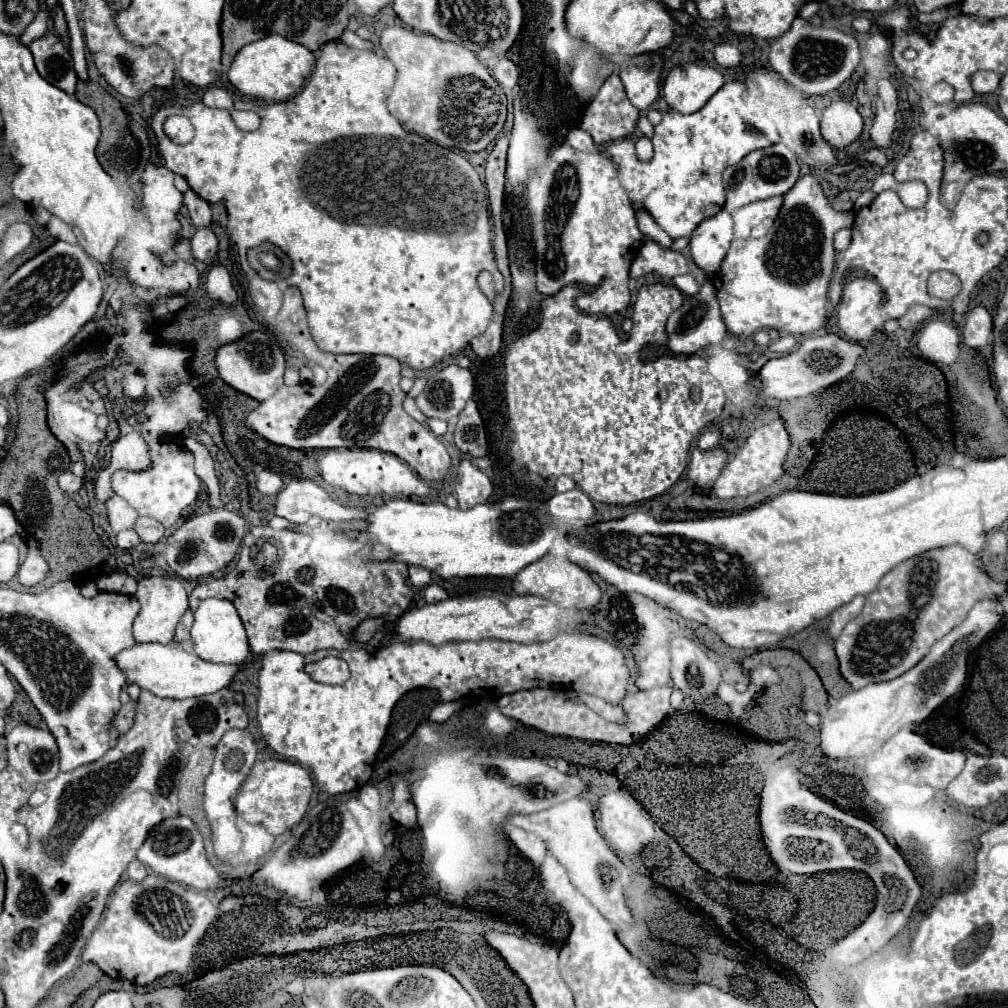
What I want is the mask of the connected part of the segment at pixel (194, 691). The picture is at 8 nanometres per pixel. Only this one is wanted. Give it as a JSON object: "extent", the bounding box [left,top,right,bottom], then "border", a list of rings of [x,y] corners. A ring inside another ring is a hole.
{"extent":[116,644,252,698],"border":[[[136,644],[134,648],[128,648],[116,656],[116,662],[120,670],[128,676],[128,682],[136,682],[142,690],[150,690],[152,694],[160,698],[192,698],[192,696],[204,696],[214,694],[222,688],[228,688],[234,680],[234,676],[252,666],[252,662],[244,664],[214,664],[198,658],[194,652],[176,646],[176,644]]]}

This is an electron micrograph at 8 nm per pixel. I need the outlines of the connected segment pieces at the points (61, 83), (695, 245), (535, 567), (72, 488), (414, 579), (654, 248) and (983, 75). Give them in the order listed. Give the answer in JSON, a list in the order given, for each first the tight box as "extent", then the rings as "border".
[{"extent":[30,34,76,96],"border":[[[46,34],[30,42],[30,52],[40,76],[72,96],[76,88],[76,72],[64,42],[54,34]]]},{"extent":[690,210,734,280],"border":[[[720,210],[716,216],[706,218],[690,236],[690,254],[698,268],[702,268],[708,280],[714,278],[720,268],[732,240],[734,222],[726,210]]]},{"extent":[512,552,600,608],"border":[[[548,552],[540,560],[528,564],[524,570],[520,570],[514,580],[512,588],[516,594],[534,594],[544,600],[550,600],[554,604],[560,604],[564,608],[592,608],[600,602],[600,586],[594,582],[592,574],[578,564],[570,562],[564,554],[552,554]]]},{"extent":[58,472,82,492],"border":[[[64,472],[64,474],[60,474],[60,478],[58,478],[58,482],[60,482],[60,488],[64,490],[64,492],[78,492],[80,488],[82,488],[82,478],[78,478],[78,476],[74,476],[72,472]]]},{"extent":[408,566,432,588],"border":[[[410,566],[408,568],[408,579],[416,588],[426,588],[428,582],[432,580],[432,574],[429,570],[424,570],[420,566]]]},{"extent":[630,240,688,278],"border":[[[648,240],[640,248],[638,256],[634,258],[632,268],[630,268],[630,276],[638,278],[638,276],[644,276],[644,274],[650,274],[650,272],[654,272],[662,278],[686,274],[688,272],[688,260],[680,252],[662,248],[660,244]]]},{"extent":[970,70,1000,94],"border":[[[980,70],[976,74],[972,74],[970,78],[972,82],[972,88],[976,94],[990,94],[998,88],[1000,84],[1000,76],[996,76],[994,72],[986,72],[986,70]]]}]

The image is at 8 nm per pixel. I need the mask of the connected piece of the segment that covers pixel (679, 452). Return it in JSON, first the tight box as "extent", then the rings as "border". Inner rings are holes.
{"extent":[504,284,724,525],"border":[[[650,284],[650,286],[642,286],[640,292],[638,292],[638,298],[636,298],[636,308],[634,308],[634,314],[632,314],[632,320],[634,320],[634,328],[629,332],[629,338],[624,342],[618,338],[612,322],[608,318],[602,318],[602,316],[590,316],[590,314],[584,314],[582,310],[578,310],[574,306],[574,299],[576,297],[576,288],[574,286],[565,286],[558,294],[554,296],[546,296],[542,300],[542,322],[540,326],[526,334],[526,336],[520,336],[514,344],[508,349],[506,354],[506,362],[504,362],[504,368],[506,368],[506,418],[508,427],[512,433],[510,442],[510,454],[512,461],[510,464],[510,471],[514,475],[517,486],[520,487],[520,480],[534,480],[533,475],[529,476],[523,469],[524,465],[528,466],[532,472],[544,476],[544,478],[550,478],[550,476],[570,476],[594,502],[604,502],[604,504],[622,504],[620,508],[612,508],[612,506],[596,505],[596,514],[589,520],[589,525],[597,522],[609,521],[614,518],[621,518],[624,516],[624,508],[628,504],[636,504],[636,502],[642,502],[642,500],[650,500],[654,496],[660,496],[664,494],[678,478],[680,474],[684,472],[686,464],[688,464],[688,452],[690,452],[690,444],[692,440],[700,434],[700,430],[714,422],[722,408],[724,408],[724,396],[720,392],[718,396],[718,390],[712,390],[712,384],[714,380],[710,376],[716,376],[713,371],[710,370],[710,362],[708,359],[702,358],[702,356],[684,355],[682,361],[678,358],[672,358],[672,356],[660,357],[651,363],[642,363],[640,360],[640,350],[647,344],[654,345],[666,345],[667,336],[665,331],[666,322],[668,317],[676,308],[682,306],[682,292],[674,286],[664,286],[664,284]]]}

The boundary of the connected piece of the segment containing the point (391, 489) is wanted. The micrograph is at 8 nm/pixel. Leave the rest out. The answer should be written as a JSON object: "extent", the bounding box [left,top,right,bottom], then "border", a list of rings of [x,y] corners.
{"extent":[316,448,430,496],"border":[[[332,448],[316,450],[316,470],[320,470],[321,487],[344,488],[358,496],[428,496],[430,486],[398,456],[368,448]]]}

